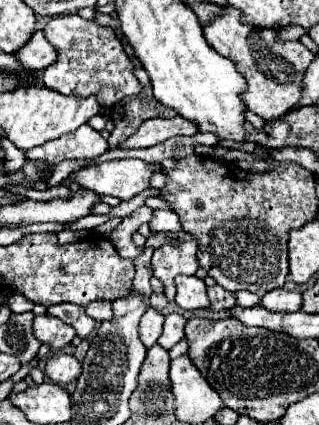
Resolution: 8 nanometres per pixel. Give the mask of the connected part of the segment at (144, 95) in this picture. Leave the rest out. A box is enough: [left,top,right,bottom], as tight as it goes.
[108,66,176,148]

